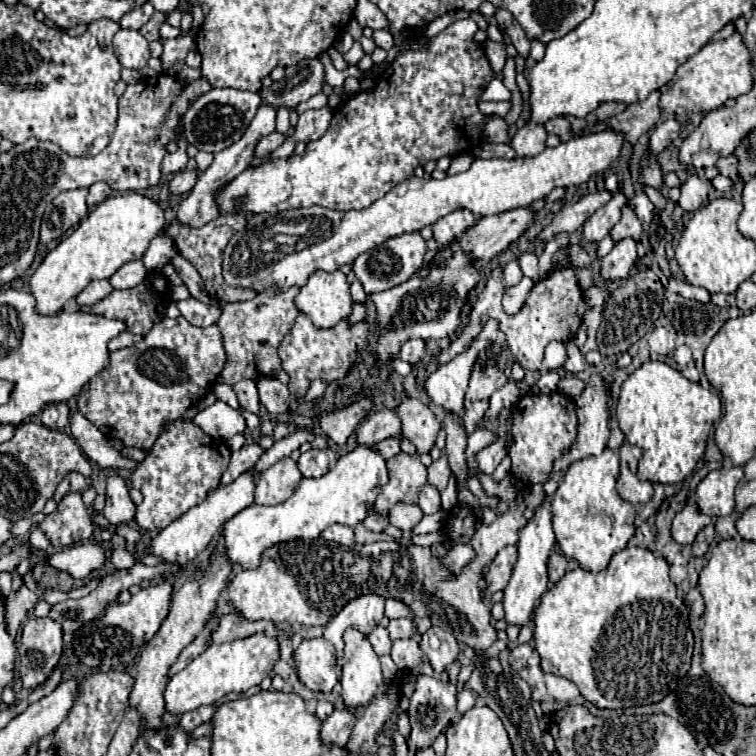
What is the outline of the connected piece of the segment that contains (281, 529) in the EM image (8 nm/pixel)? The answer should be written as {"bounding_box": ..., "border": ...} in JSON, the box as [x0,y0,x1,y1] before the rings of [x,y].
{"bounding_box":[223,445,389,569],"border":[[[357,445],[351,453],[341,455],[337,459],[337,465],[323,477],[303,477],[295,493],[287,501],[273,507],[253,503],[231,517],[223,527],[227,557],[241,569],[255,569],[259,565],[261,551],[269,545],[291,539],[317,539],[321,531],[333,523],[355,527],[369,515],[369,507],[375,503],[379,489],[387,481],[389,473],[383,455],[371,445]]]}

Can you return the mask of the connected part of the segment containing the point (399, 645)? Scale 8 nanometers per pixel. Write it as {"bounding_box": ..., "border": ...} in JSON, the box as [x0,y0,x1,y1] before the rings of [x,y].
{"bounding_box":[391,639,423,671],"border":[[[397,639],[393,641],[391,647],[391,657],[395,661],[395,665],[403,671],[403,669],[413,669],[415,665],[419,665],[423,653],[417,641],[413,639]]]}

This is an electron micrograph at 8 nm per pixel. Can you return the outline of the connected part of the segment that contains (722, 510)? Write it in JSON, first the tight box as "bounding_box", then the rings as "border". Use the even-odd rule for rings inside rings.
{"bounding_box":[695,467,743,515],"border":[[[741,467],[715,469],[697,485],[695,499],[705,515],[729,515],[735,511],[735,487],[743,479]]]}

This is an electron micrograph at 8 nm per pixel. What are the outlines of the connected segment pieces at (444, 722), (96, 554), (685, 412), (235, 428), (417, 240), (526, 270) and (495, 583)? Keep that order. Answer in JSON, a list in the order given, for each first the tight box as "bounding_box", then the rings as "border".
[{"bounding_box":[409,675,457,749],"border":[[[421,675],[417,681],[417,689],[411,695],[409,721],[411,721],[411,741],[415,749],[429,747],[439,733],[443,733],[451,721],[457,717],[457,685],[451,681],[441,681],[435,677]]]},{"bounding_box":[47,539,105,579],"border":[[[89,539],[81,545],[65,547],[47,555],[47,563],[59,571],[69,573],[73,579],[85,579],[105,565],[105,547],[101,547],[99,541]]]},{"bounding_box":[617,361,721,483],"border":[[[647,361],[635,373],[627,377],[621,387],[621,397],[617,405],[617,421],[627,441],[635,441],[643,449],[643,457],[639,459],[637,477],[641,481],[651,483],[681,483],[687,475],[693,473],[697,461],[703,457],[707,447],[707,437],[711,425],[721,417],[721,401],[719,395],[703,389],[699,383],[691,383],[677,369],[671,369],[661,361]]]},{"bounding_box":[193,401,245,439],"border":[[[215,401],[213,405],[199,411],[195,415],[193,423],[205,435],[215,437],[215,439],[229,439],[237,433],[243,433],[243,429],[245,429],[245,419],[239,415],[239,411],[235,411],[233,407],[229,407],[223,401]]]},{"bounding_box":[353,231,427,293],"border":[[[419,231],[403,233],[399,237],[387,239],[385,243],[377,245],[371,251],[361,253],[353,263],[353,271],[355,271],[355,277],[363,283],[365,293],[377,293],[377,291],[391,289],[399,283],[405,283],[423,265],[425,253],[427,253],[427,241],[421,237]]]},{"bounding_box":[517,251,539,279],"border":[[[523,251],[517,257],[517,263],[519,263],[523,275],[527,275],[531,279],[537,279],[539,277],[539,265],[537,265],[537,261],[539,261],[537,255],[535,253],[529,253],[529,251]]]},{"bounding_box":[487,545,517,593],"border":[[[507,545],[505,549],[501,549],[497,553],[497,557],[491,561],[489,565],[489,571],[487,571],[487,593],[495,593],[495,591],[503,591],[505,585],[509,583],[511,579],[511,573],[513,573],[513,567],[517,563],[517,545]]]}]

